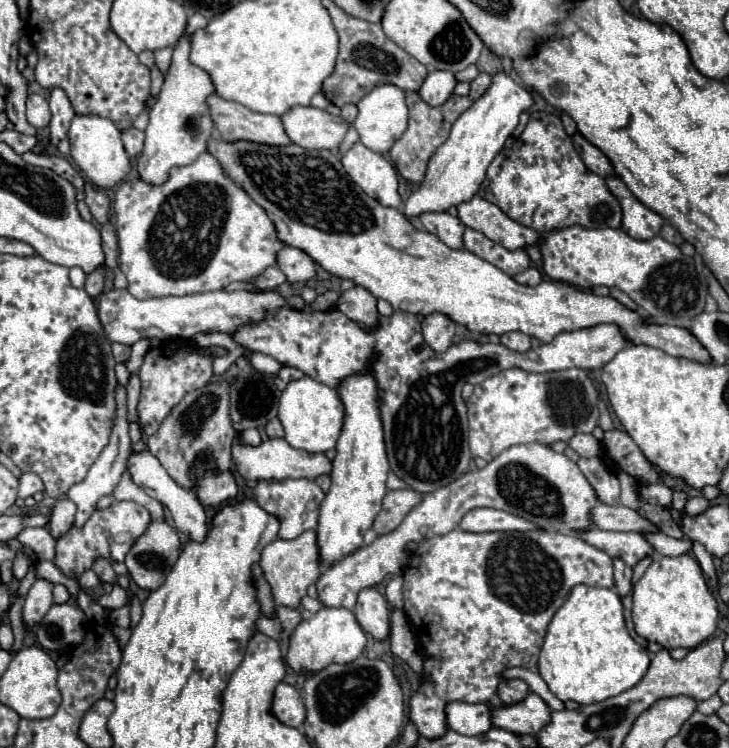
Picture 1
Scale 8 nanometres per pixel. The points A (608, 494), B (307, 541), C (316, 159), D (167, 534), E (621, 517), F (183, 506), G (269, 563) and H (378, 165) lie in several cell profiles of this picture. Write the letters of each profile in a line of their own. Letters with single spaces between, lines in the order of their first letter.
A
B G
C
D
E
F
H

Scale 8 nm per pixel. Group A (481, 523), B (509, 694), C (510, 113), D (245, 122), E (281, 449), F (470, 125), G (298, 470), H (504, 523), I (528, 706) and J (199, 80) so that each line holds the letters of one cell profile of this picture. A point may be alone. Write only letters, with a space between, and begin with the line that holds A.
A H
B
C F
D
E G
I
J

